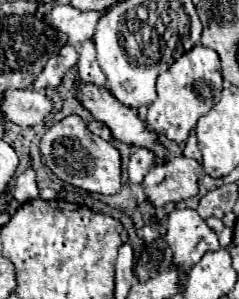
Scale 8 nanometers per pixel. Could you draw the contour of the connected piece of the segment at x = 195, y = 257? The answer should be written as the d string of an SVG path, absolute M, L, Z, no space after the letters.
M176 208L168 216L166 242L174 250L174 264L180 266L180 278L186 282L188 270L200 262L208 250L218 250L218 236L206 226L196 210Z

